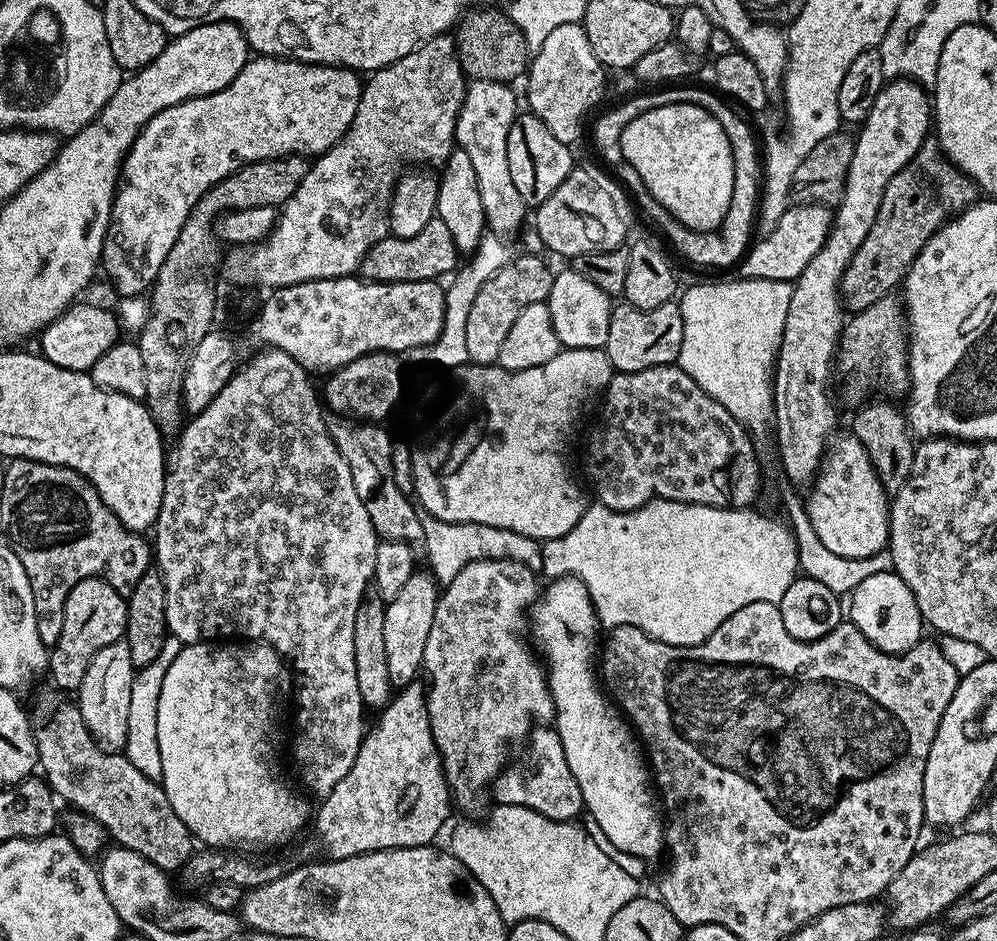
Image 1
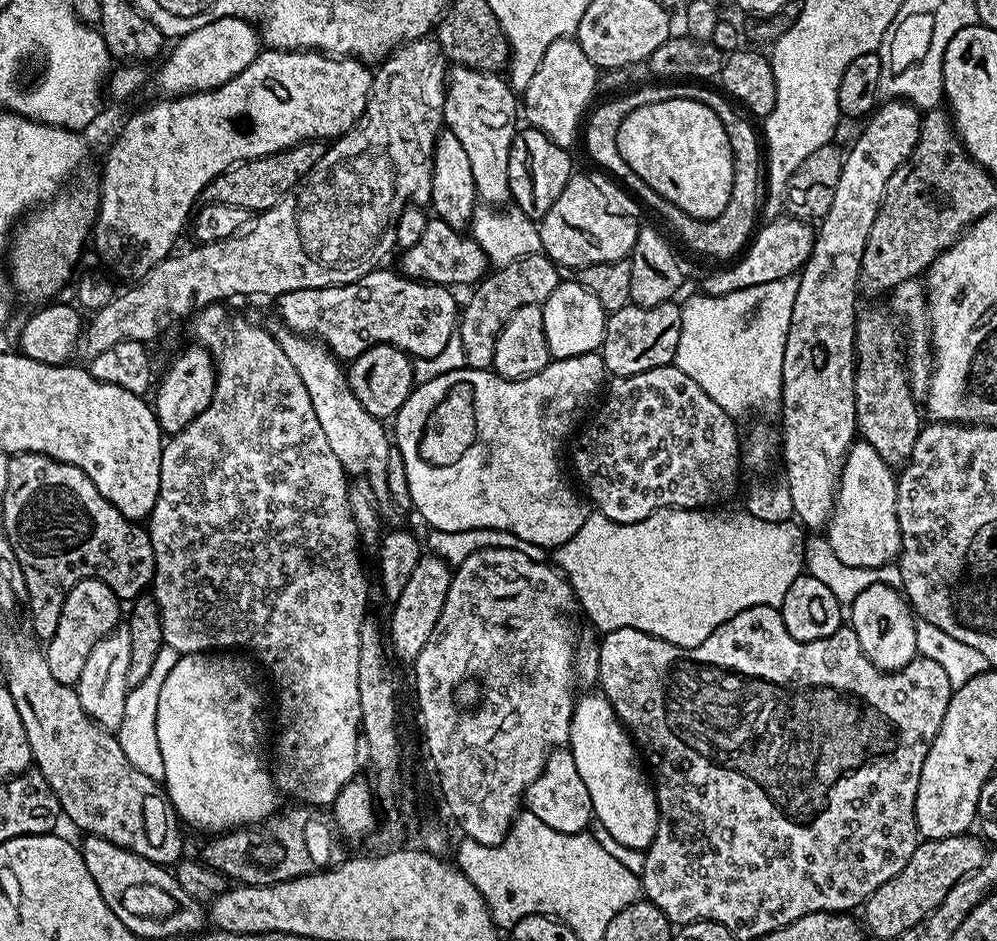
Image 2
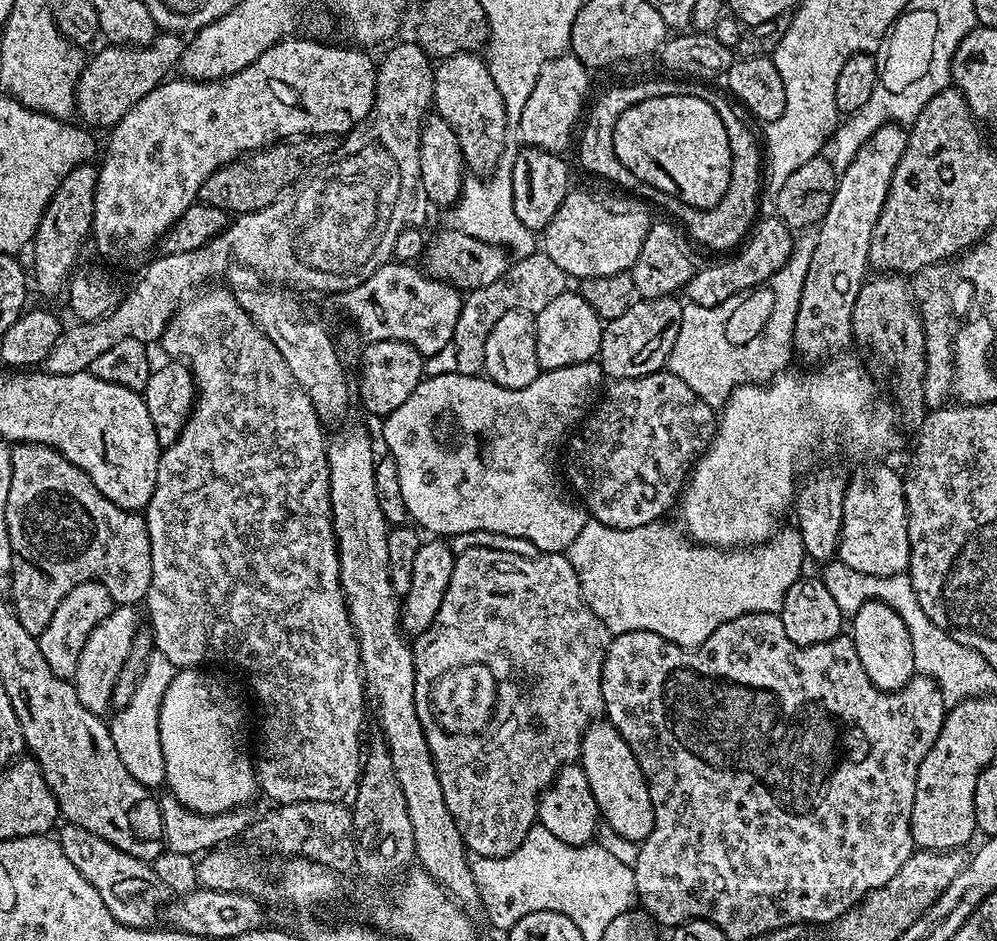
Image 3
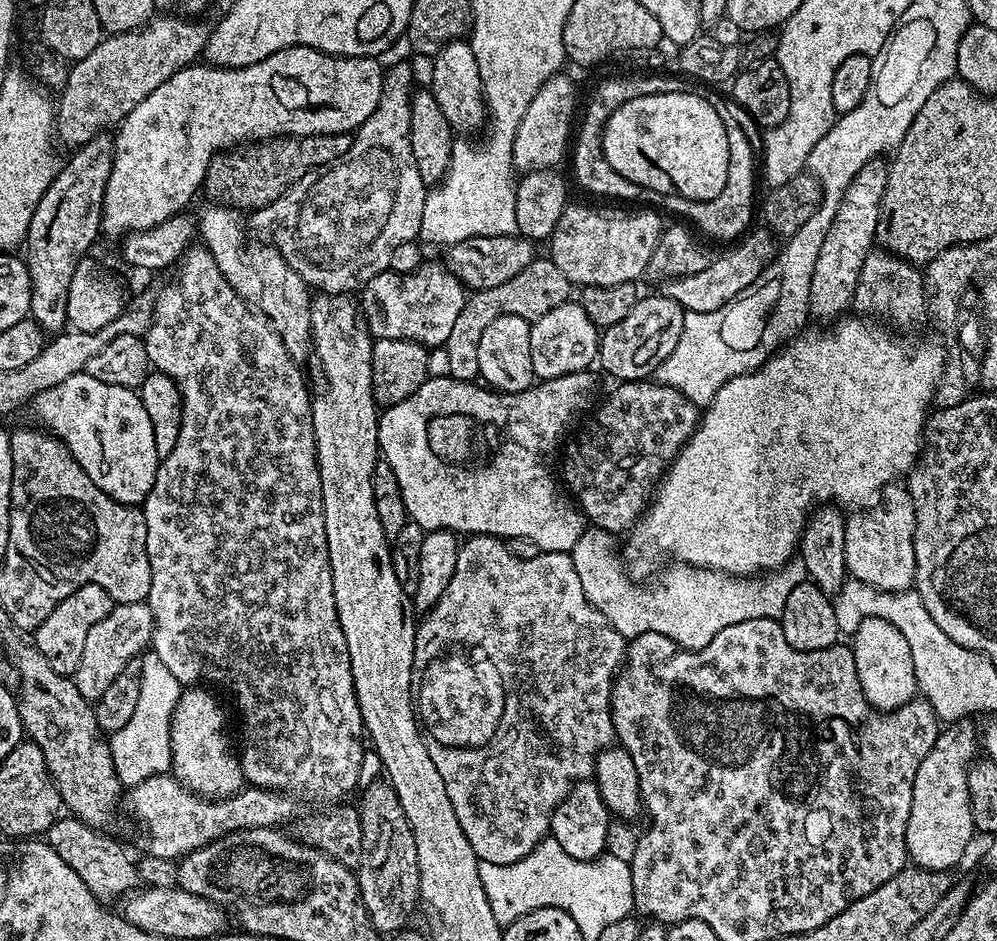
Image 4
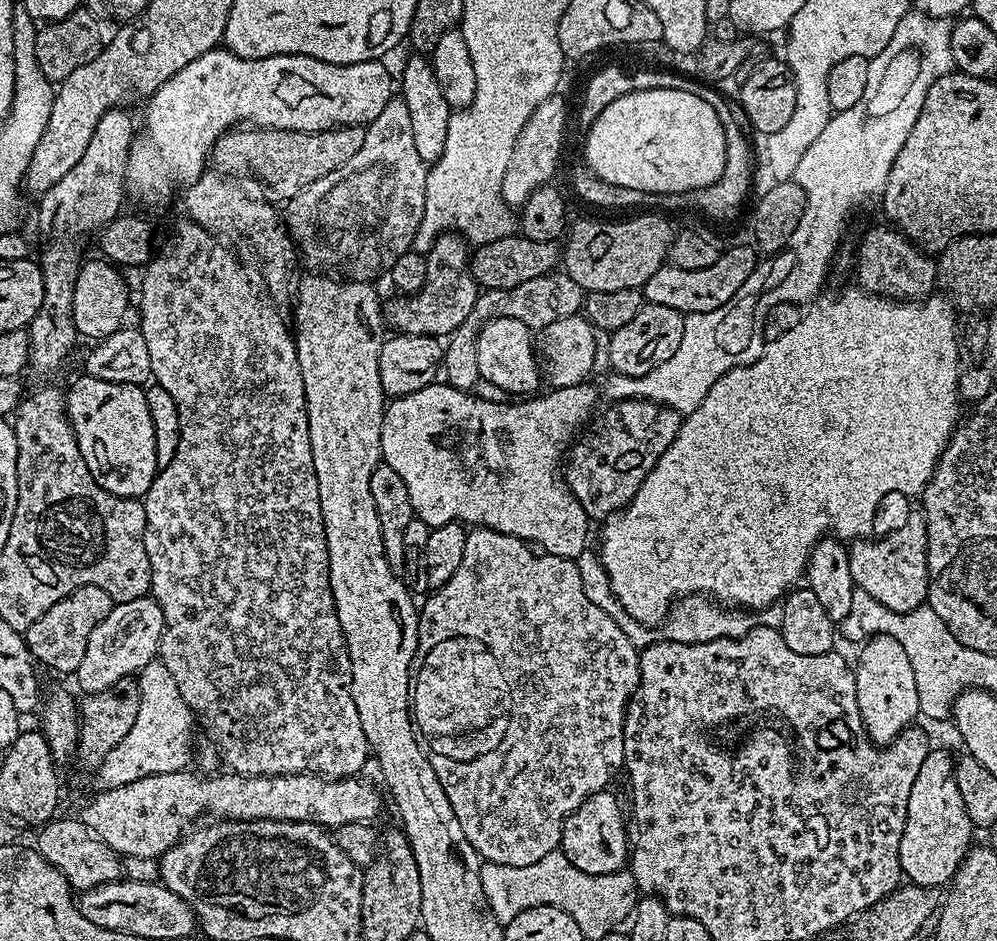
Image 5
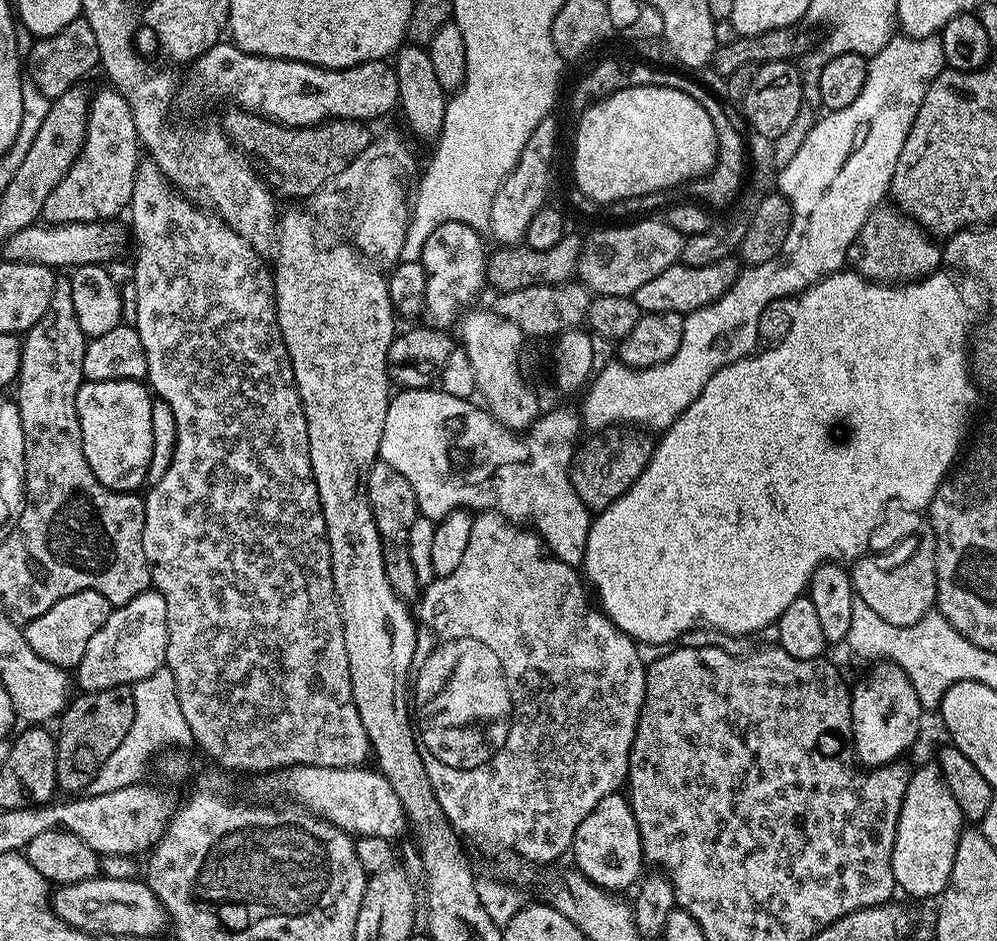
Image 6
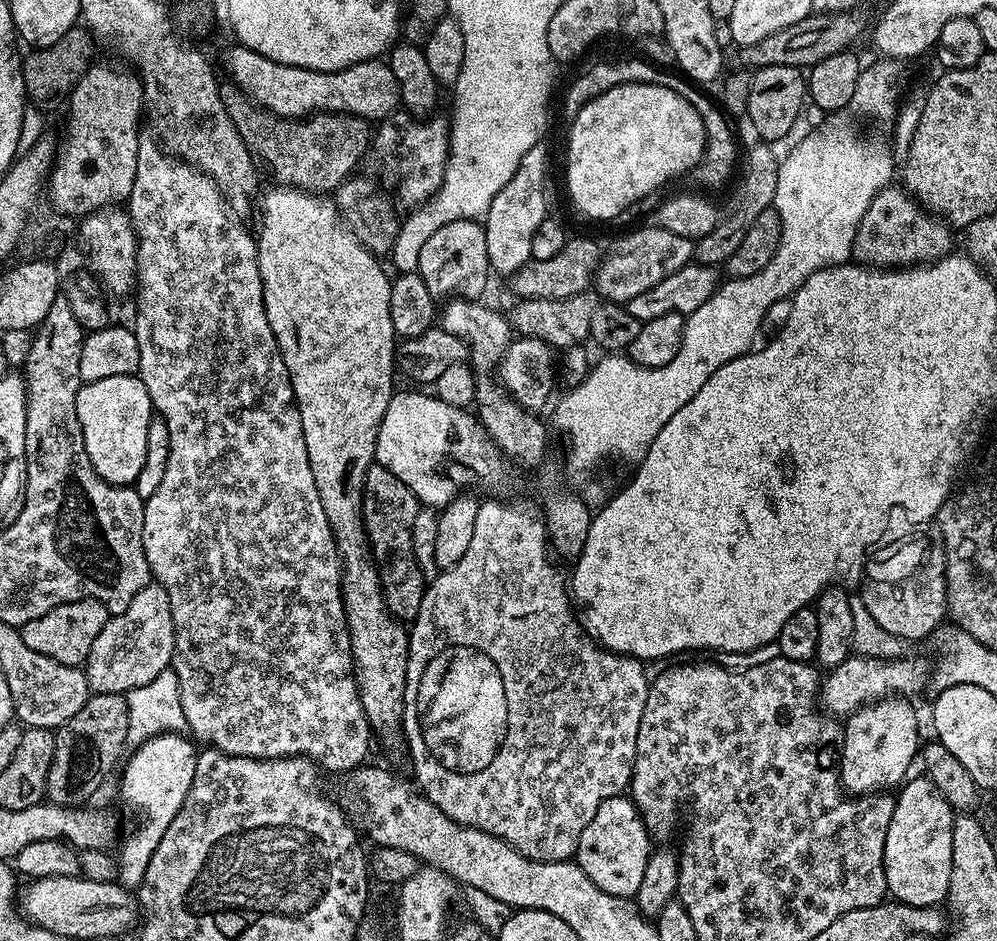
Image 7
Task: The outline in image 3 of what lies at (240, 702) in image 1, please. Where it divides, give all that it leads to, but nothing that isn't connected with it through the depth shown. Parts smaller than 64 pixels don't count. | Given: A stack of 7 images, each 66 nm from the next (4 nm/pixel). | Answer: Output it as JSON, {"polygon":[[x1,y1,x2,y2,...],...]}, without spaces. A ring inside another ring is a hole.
{"polygon":[[185,668,177,671,170,686,166,686,166,698,162,698,160,707,162,758,166,762,167,791,190,810,218,814,251,805,251,800,258,796,258,785,254,756,248,753,248,744,244,741,244,716,235,698,204,672,207,671]]}

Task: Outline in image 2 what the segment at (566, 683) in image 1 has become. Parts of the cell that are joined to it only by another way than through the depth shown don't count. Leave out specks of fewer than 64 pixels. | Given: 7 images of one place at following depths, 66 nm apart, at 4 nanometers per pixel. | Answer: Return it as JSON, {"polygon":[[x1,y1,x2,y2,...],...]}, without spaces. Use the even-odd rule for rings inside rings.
{"polygon":[[581,695,575,701,566,747,574,758,578,775,586,782,595,823,608,831,614,843,646,850,658,830,656,790,629,729,620,723,607,698,595,695]]}

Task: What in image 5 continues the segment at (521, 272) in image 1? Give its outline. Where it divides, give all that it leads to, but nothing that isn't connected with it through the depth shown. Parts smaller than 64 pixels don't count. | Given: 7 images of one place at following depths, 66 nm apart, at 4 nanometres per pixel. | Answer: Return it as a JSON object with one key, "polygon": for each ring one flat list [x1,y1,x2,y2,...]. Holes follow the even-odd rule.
{"polygon":[[553,270,545,274,530,278,528,282,518,282,518,286,513,288,490,288,481,291,476,297,474,308,470,314,466,314,466,320,462,326,458,326,447,337,444,344,444,359,442,361,442,376,451,388,462,388,470,390,474,384,480,380,478,370,477,338,480,329,488,323,494,316,509,316,518,318,533,330,539,330,548,326,552,322,567,316,577,315,584,307,584,297,586,293,583,288,570,278,563,270]]}

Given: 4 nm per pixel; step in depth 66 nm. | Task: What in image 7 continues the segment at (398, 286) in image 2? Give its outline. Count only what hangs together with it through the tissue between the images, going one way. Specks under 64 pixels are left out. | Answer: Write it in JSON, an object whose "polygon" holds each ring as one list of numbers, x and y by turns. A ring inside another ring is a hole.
{"polygon":[[451,220,442,225,430,238,416,259,420,277,430,286,430,294,437,298,480,300,488,288,488,255,486,234,480,220]]}

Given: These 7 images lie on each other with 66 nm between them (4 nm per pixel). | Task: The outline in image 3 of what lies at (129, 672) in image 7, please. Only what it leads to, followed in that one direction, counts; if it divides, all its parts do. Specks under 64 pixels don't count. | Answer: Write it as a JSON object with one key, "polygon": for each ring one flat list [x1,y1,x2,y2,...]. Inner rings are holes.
{"polygon":[[132,606,113,607,108,617,90,634,90,638,86,638,86,646,82,646,82,658,78,658,78,670,74,677,76,693,86,710,97,714,109,711,118,670,122,670,122,662,126,662,126,654,130,654,130,642,134,642,134,634,138,631,136,611]]}

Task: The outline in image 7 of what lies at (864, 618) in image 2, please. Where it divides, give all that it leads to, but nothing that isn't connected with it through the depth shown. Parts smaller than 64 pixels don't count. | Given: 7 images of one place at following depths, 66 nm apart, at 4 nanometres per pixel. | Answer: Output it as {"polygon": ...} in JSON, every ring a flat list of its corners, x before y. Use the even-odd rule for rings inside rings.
{"polygon":[[893,694,864,705,843,721,838,771,845,793,853,797,880,794,905,783,908,767,922,748,920,720,912,704,911,699]]}

